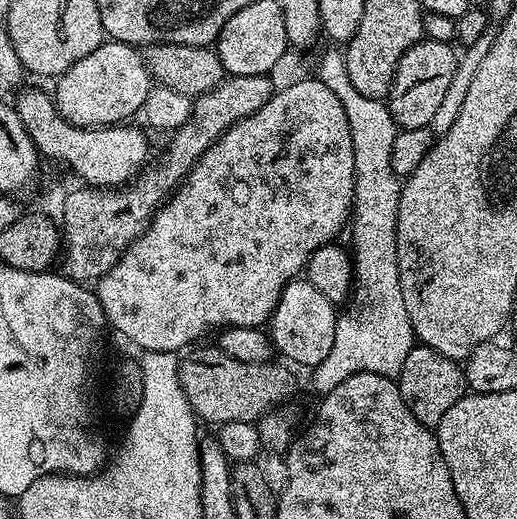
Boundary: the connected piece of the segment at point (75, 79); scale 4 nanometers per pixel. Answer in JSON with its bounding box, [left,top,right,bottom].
[54,39,152,129]

